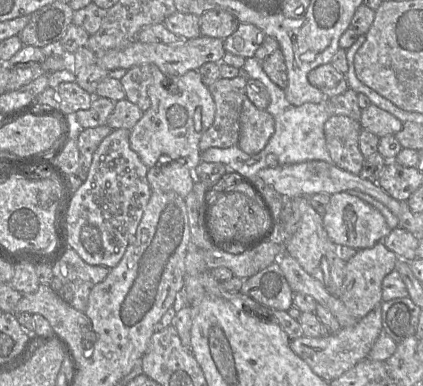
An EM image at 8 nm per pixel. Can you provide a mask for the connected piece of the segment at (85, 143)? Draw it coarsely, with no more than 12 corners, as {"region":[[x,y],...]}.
{"region":[[107,125],[77,131],[80,152],[74,174],[85,182],[93,155],[113,129]]}

